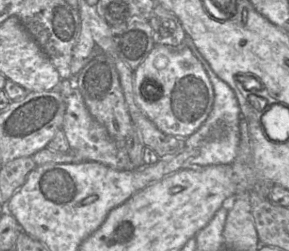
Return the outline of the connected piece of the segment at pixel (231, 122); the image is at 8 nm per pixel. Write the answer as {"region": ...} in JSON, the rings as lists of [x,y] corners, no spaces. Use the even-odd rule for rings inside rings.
{"region":[[[188,35],[184,43],[203,65],[214,93],[213,106],[209,116],[196,132],[184,139],[187,149],[199,149],[201,144],[208,140],[208,134],[212,131],[218,135],[218,140],[224,140],[226,130],[239,130],[241,111],[233,90],[217,77]]]}

